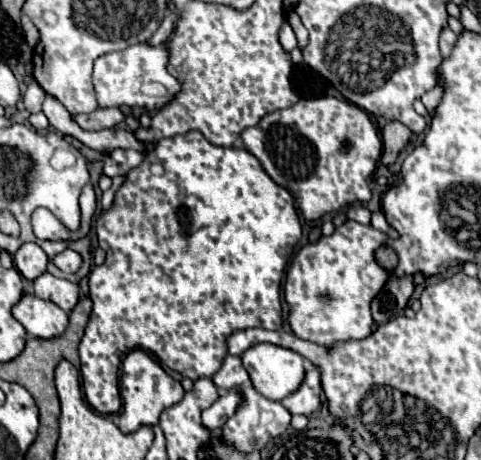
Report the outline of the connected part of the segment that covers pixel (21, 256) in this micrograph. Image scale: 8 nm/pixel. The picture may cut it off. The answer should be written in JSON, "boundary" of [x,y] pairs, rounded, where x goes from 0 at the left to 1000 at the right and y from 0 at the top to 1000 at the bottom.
{"boundary":[[[75,528],[46,533],[29,554],[29,580],[58,611],[71,611],[75,602],[83,602],[96,589],[96,576],[100,576],[100,559],[87,546],[87,537]]]}

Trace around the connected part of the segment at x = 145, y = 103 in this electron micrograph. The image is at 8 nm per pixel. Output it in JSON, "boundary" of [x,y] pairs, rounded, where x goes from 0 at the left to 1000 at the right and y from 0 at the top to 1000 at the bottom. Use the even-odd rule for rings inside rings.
{"boundary":[[[287,93],[274,98],[266,107],[254,111],[229,111],[212,124],[204,124],[195,133],[195,159],[191,159],[191,176],[195,176],[195,198],[200,198],[200,215],[204,215],[204,233],[291,233],[299,241],[328,241],[341,228],[349,228],[370,202],[374,202],[374,176],[366,176],[349,154],[349,93],[333,93],[333,98],[312,98],[312,93]],[[308,180],[333,180],[345,202],[328,207],[328,202],[304,202],[299,189]]]}

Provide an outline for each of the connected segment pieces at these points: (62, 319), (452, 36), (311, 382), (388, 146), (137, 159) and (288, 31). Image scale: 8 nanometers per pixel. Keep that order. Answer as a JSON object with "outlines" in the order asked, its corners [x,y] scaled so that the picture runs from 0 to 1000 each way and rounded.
{"outlines":[[[[50,641],[25,672],[25,685],[62,733],[112,737],[141,711],[141,680],[104,654],[87,654],[75,641]]],[[[923,59],[915,67],[915,115],[923,124],[931,124],[940,115],[940,102],[944,102],[944,89],[948,89],[948,72],[936,63],[936,59]]],[[[636,815],[632,833],[620,850],[586,867],[586,880],[611,902],[649,902],[665,885],[665,854],[669,854],[669,828],[665,815]]],[[[832,263],[802,267],[802,276],[794,280],[798,324],[794,324],[794,346],[790,350],[798,359],[815,359],[827,346],[832,328],[848,315],[852,298],[857,298],[857,285],[840,267],[832,267]]],[[[237,324],[233,333],[220,337],[216,346],[216,367],[212,376],[220,376],[225,385],[241,385],[241,380],[258,380],[270,367],[287,363],[299,350],[299,333],[274,328],[274,324]]],[[[590,46],[590,54],[586,54],[586,63],[582,63],[578,80],[582,80],[582,93],[586,93],[586,102],[590,102],[599,115],[603,115],[603,111],[615,102],[615,76],[611,76],[607,59],[599,54],[599,46]]]]}

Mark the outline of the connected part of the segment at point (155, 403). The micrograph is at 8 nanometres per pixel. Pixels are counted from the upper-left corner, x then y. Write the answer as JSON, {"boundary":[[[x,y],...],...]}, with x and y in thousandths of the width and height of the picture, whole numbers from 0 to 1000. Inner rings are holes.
{"boundary":[[[279,759],[258,776],[249,854],[258,880],[254,880],[254,902],[245,907],[245,933],[254,941],[279,941],[299,924],[324,924],[337,889],[366,880],[383,863],[378,837],[366,824],[358,824],[312,767],[295,759]]]}

